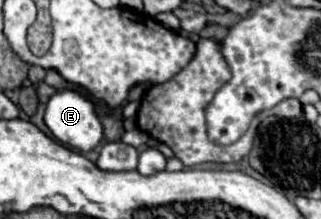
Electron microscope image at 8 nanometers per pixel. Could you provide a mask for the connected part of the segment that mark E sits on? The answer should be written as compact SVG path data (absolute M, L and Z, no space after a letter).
M61 90L49 98L47 110L45 110L45 124L49 126L49 130L59 142L71 148L77 148L81 152L89 152L97 148L103 140L103 124L95 114L93 102L75 90Z

